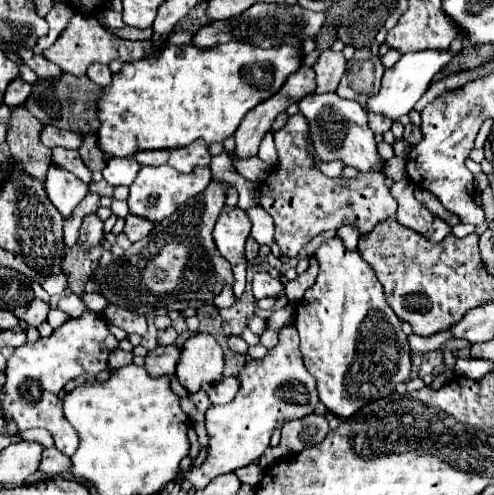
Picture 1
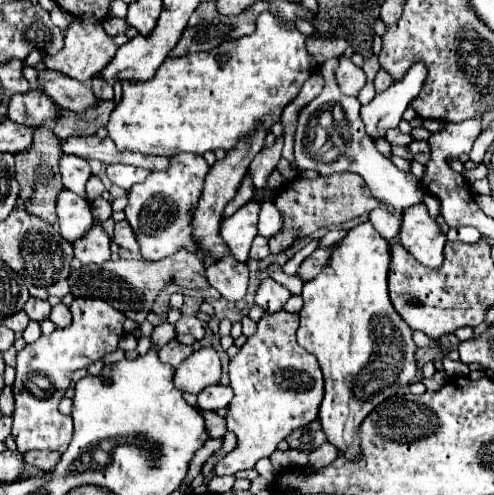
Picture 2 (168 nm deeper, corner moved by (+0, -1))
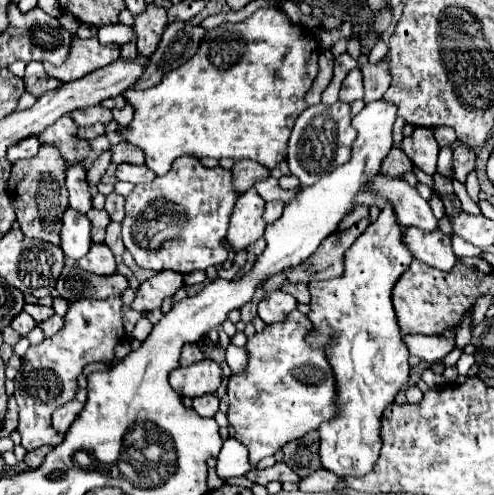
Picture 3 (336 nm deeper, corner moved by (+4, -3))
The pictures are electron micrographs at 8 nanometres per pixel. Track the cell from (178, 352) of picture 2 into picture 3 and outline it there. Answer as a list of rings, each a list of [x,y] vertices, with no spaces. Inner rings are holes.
[[[185,344],[181,350],[181,358],[179,358],[179,366],[189,366],[197,360],[203,360],[203,352],[199,348],[199,344]]]

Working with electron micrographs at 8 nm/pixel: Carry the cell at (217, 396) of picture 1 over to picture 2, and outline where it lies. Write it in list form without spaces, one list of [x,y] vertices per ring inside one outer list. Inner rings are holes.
[[[215,384],[215,386],[209,386],[205,388],[199,396],[197,396],[197,406],[201,410],[209,410],[209,412],[215,412],[215,410],[221,410],[225,408],[231,398],[233,398],[233,390],[229,386],[221,386],[221,384]]]

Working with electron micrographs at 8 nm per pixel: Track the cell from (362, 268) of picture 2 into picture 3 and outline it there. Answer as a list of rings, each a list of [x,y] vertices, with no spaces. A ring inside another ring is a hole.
[[[385,204],[379,218],[345,252],[343,276],[309,282],[311,310],[307,318],[311,332],[307,332],[305,342],[311,348],[323,346],[335,376],[335,406],[339,414],[319,426],[319,456],[323,468],[337,476],[371,472],[381,450],[381,412],[409,382],[409,350],[391,304],[391,290],[409,264],[411,252],[401,244],[401,228],[395,224],[391,204]]]

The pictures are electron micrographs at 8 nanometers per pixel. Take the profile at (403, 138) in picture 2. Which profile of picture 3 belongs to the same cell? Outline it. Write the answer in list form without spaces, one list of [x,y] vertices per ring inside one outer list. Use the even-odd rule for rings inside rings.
[[[415,128],[411,136],[403,138],[399,148],[415,162],[425,174],[433,174],[437,168],[439,146],[433,138],[433,128]]]

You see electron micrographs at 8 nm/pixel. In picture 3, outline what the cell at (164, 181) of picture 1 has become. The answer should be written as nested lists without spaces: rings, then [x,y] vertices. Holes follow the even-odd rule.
[[[181,156],[173,162],[165,176],[155,176],[155,180],[149,184],[135,184],[133,192],[127,196],[123,244],[131,252],[137,266],[155,272],[175,270],[187,274],[193,270],[205,270],[209,266],[221,266],[227,260],[227,250],[221,246],[221,238],[227,234],[227,224],[235,200],[237,194],[233,192],[231,184],[231,170],[223,170],[221,166],[205,168],[197,158]]]

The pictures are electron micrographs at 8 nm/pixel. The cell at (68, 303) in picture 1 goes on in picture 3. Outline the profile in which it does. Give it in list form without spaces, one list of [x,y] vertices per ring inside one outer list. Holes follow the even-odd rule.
[[[53,314],[53,316],[51,316],[51,318],[47,318],[45,322],[41,322],[39,326],[43,328],[45,336],[53,336],[55,332],[59,332],[59,330],[63,328],[63,318],[61,318],[61,316],[57,316],[57,314]]]

